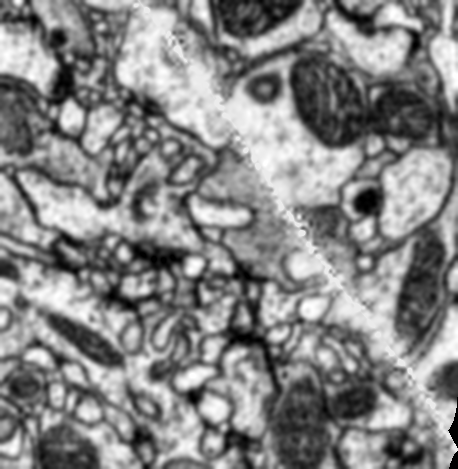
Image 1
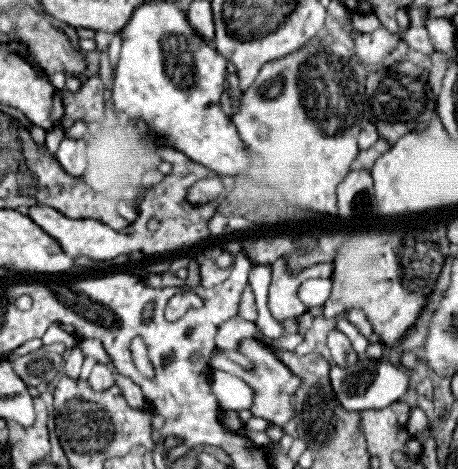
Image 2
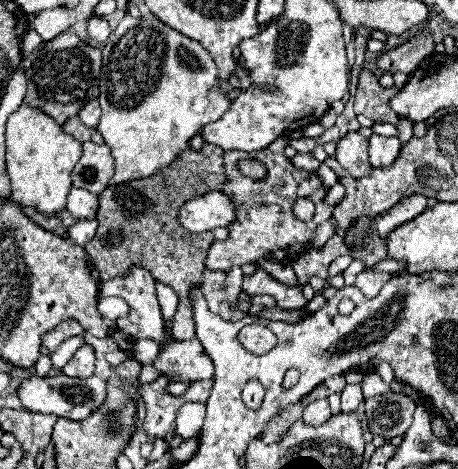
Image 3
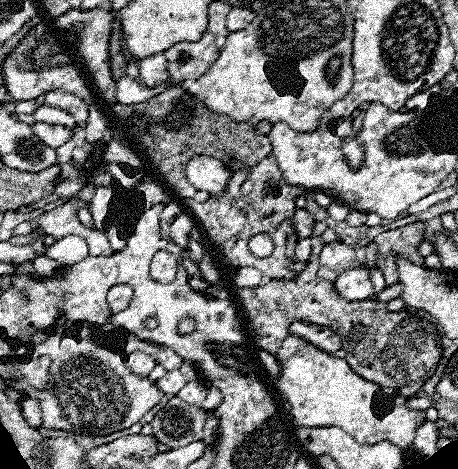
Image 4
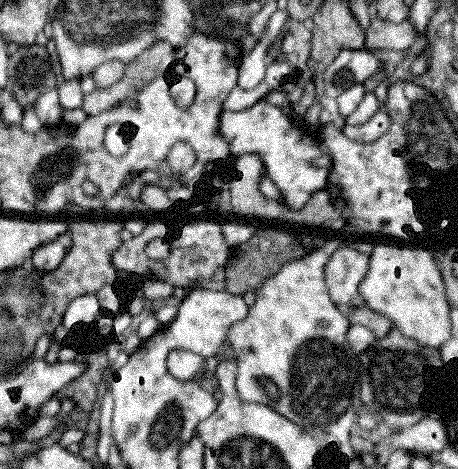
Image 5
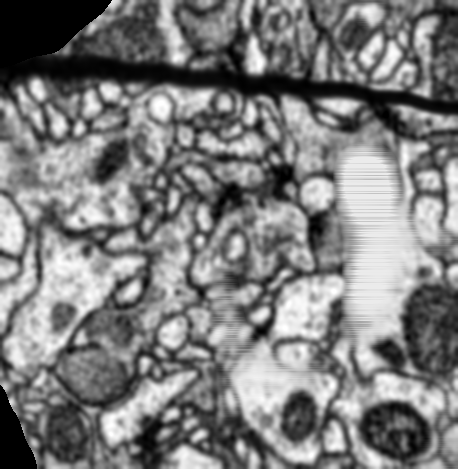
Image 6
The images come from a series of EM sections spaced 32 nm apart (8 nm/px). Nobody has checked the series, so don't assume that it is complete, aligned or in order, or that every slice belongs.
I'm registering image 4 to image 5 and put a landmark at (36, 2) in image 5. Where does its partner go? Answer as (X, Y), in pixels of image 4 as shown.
(113, 452)

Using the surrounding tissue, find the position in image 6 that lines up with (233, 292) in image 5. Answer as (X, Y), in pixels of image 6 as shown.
(328, 271)

